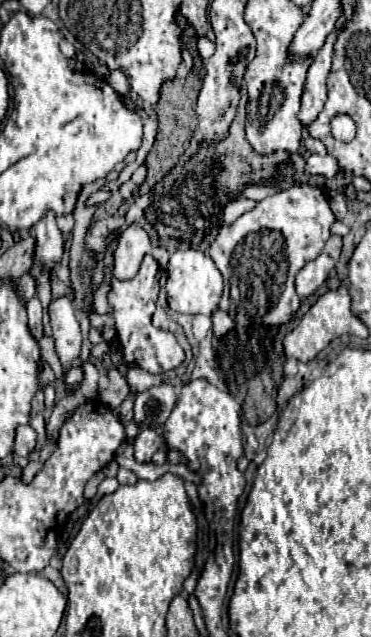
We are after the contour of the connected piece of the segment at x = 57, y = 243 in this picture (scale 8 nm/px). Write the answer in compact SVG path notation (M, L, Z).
M47 212L35 224L35 252L37 252L37 266L47 266L49 270L61 260L63 254L63 238L55 224L53 212Z

